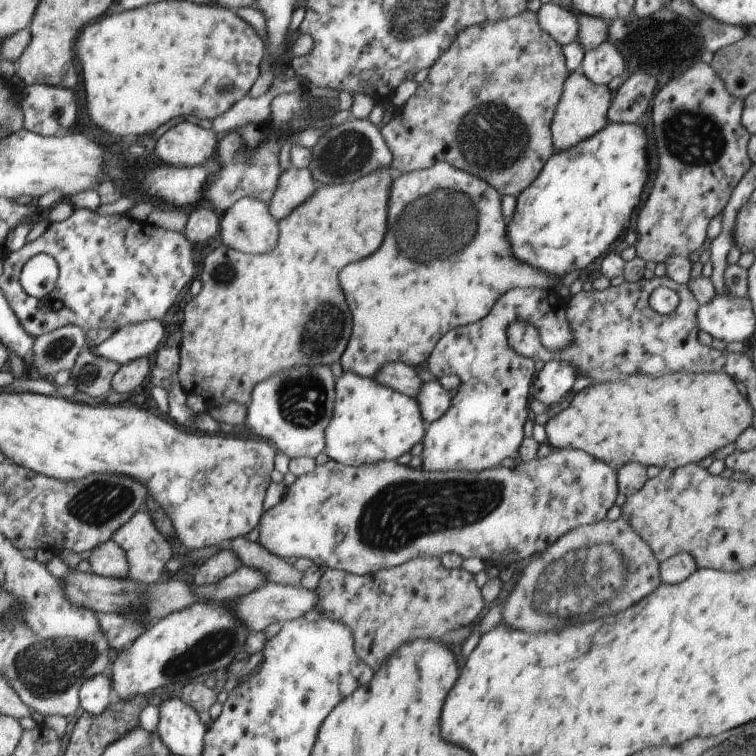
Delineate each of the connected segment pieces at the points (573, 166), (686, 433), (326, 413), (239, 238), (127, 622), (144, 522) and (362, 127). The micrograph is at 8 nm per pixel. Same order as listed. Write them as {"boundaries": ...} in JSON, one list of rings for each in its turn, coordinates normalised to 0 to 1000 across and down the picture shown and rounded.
{"boundaries":[[[[804,161],[800,169],[786,177],[784,181],[780,181],[774,187],[770,185],[770,188],[755,193],[749,198],[734,200],[717,221],[714,230],[712,230],[712,235],[708,235],[706,241],[701,242],[701,246],[697,246],[684,259],[684,271],[679,287],[672,291],[671,295],[671,317],[676,323],[677,336],[684,341],[684,345],[700,349],[706,354],[722,358],[724,361],[731,362],[734,366],[742,368],[758,357],[767,358],[770,354],[780,352],[788,341],[794,341],[796,336],[802,336],[804,328],[807,328],[807,325],[820,315],[823,307],[833,299],[836,280],[839,280],[841,272],[849,267],[849,254],[852,254],[854,238],[857,238],[857,224],[854,177],[852,177],[852,169],[844,167],[844,164]]],[[[905,491],[897,492],[897,495],[881,495],[881,497],[873,496],[873,500],[868,500],[860,496],[837,495],[828,499],[828,503],[817,501],[817,505],[802,504],[800,507],[786,507],[767,516],[761,522],[755,522],[739,544],[730,546],[728,556],[721,562],[721,570],[724,574],[722,586],[725,586],[730,594],[767,594],[778,601],[782,601],[786,606],[798,608],[800,612],[806,612],[813,622],[827,615],[829,611],[847,611],[853,618],[857,616],[873,616],[876,620],[893,620],[903,618],[911,614],[926,612],[926,608],[931,608],[934,603],[943,602],[947,595],[968,587],[972,582],[992,563],[995,563],[995,550],[999,548],[996,536],[992,529],[983,524],[974,512],[974,503],[971,503],[964,495],[958,491],[950,491],[946,493],[909,493]]],[[[394,484],[381,495],[362,495],[352,505],[341,505],[333,516],[331,534],[325,540],[323,561],[344,579],[352,579],[370,599],[382,607],[410,604],[417,607],[430,591],[430,569],[439,553],[443,533],[443,501],[435,484]]],[[[323,261],[311,267],[302,278],[291,283],[291,312],[294,320],[313,332],[345,337],[357,333],[368,320],[369,292],[356,279],[353,269]]],[[[127,811],[127,817],[146,857],[153,860],[173,853],[193,833],[189,824],[159,811]]],[[[183,677],[177,680],[165,694],[161,694],[153,705],[149,706],[148,714],[153,717],[165,730],[171,749],[171,762],[177,770],[200,774],[221,762],[218,746],[226,738],[231,738],[228,716],[204,697],[198,688],[196,677]]],[[[467,155],[442,169],[437,168],[410,198],[413,212],[406,222],[422,245],[468,241],[493,225],[516,221],[520,213],[519,202],[500,165],[487,157]]]]}

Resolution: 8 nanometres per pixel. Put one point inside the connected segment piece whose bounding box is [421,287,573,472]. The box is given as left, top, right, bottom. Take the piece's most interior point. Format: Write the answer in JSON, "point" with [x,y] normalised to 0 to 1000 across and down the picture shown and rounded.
{"point":[640,561]}

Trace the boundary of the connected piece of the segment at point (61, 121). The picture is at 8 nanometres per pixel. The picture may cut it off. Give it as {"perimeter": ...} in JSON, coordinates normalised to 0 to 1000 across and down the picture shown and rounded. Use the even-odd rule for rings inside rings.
{"perimeter":[[[58,110],[36,114],[28,130],[26,140],[29,140],[33,153],[32,169],[60,181],[91,175],[101,159],[101,151],[103,151],[97,118]]]}

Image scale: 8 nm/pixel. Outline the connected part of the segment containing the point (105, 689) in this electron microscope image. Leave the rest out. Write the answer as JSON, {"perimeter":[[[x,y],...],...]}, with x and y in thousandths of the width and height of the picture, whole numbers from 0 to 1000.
{"perimeter":[[[130,892],[119,896],[106,913],[106,933],[119,944],[130,946],[146,931],[146,915],[148,915],[148,901],[144,893]]]}

